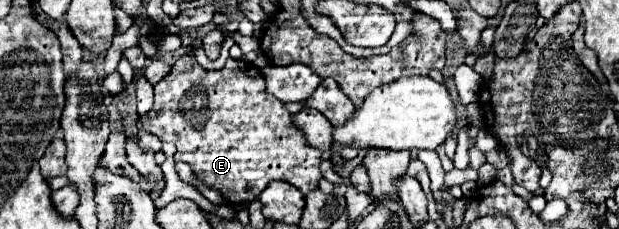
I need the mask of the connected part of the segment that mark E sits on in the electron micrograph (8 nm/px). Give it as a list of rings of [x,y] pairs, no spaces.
[[[183,55],[173,65],[171,73],[155,85],[155,105],[147,115],[141,115],[141,123],[161,141],[175,143],[175,159],[189,163],[201,181],[221,191],[223,199],[233,205],[257,199],[259,193],[275,179],[287,181],[307,195],[317,189],[323,177],[319,171],[321,151],[305,141],[303,133],[295,127],[291,113],[285,109],[285,103],[267,93],[263,75],[253,65],[237,71],[229,71],[225,67],[219,71],[207,71],[197,65],[191,55]]]

